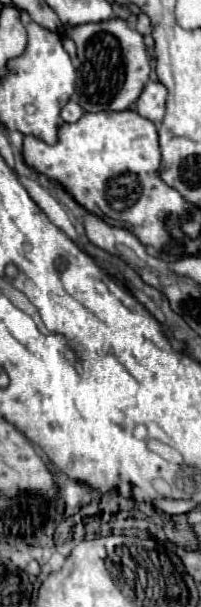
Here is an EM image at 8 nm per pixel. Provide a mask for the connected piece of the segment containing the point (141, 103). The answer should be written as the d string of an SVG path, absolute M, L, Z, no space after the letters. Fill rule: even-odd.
M149 81L143 89L143 95L137 99L137 113L153 123L159 123L165 115L167 89L159 81Z

